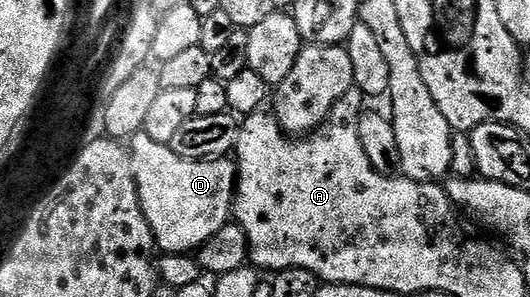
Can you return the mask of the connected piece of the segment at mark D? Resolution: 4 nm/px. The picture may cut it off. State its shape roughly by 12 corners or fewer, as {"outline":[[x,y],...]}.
{"outline":[[144,129],[131,173],[158,252],[230,222],[237,164],[184,159]]}

